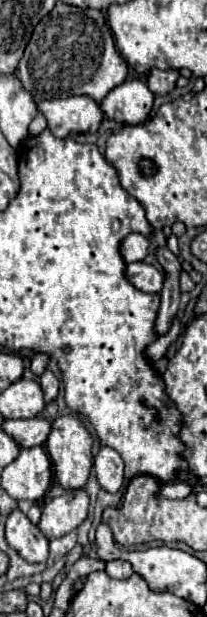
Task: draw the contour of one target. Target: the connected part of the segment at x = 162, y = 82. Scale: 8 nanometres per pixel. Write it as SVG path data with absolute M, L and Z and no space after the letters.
M151 69L147 75L147 85L155 95L167 95L179 77L179 71L161 71L161 69Z

